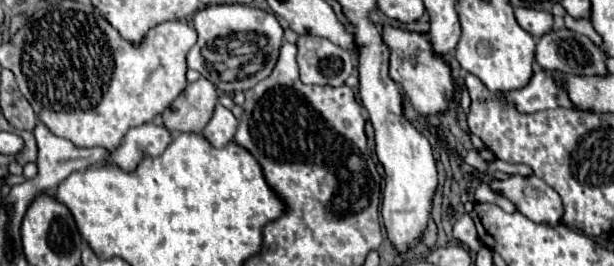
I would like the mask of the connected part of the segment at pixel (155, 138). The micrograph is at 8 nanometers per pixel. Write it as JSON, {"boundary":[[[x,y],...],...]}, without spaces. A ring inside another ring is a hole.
{"boundary":[[[145,123],[141,127],[133,127],[123,143],[111,153],[107,163],[115,163],[125,171],[135,171],[135,167],[143,161],[143,157],[157,157],[171,143],[171,133],[165,127],[157,127],[153,123]]]}

